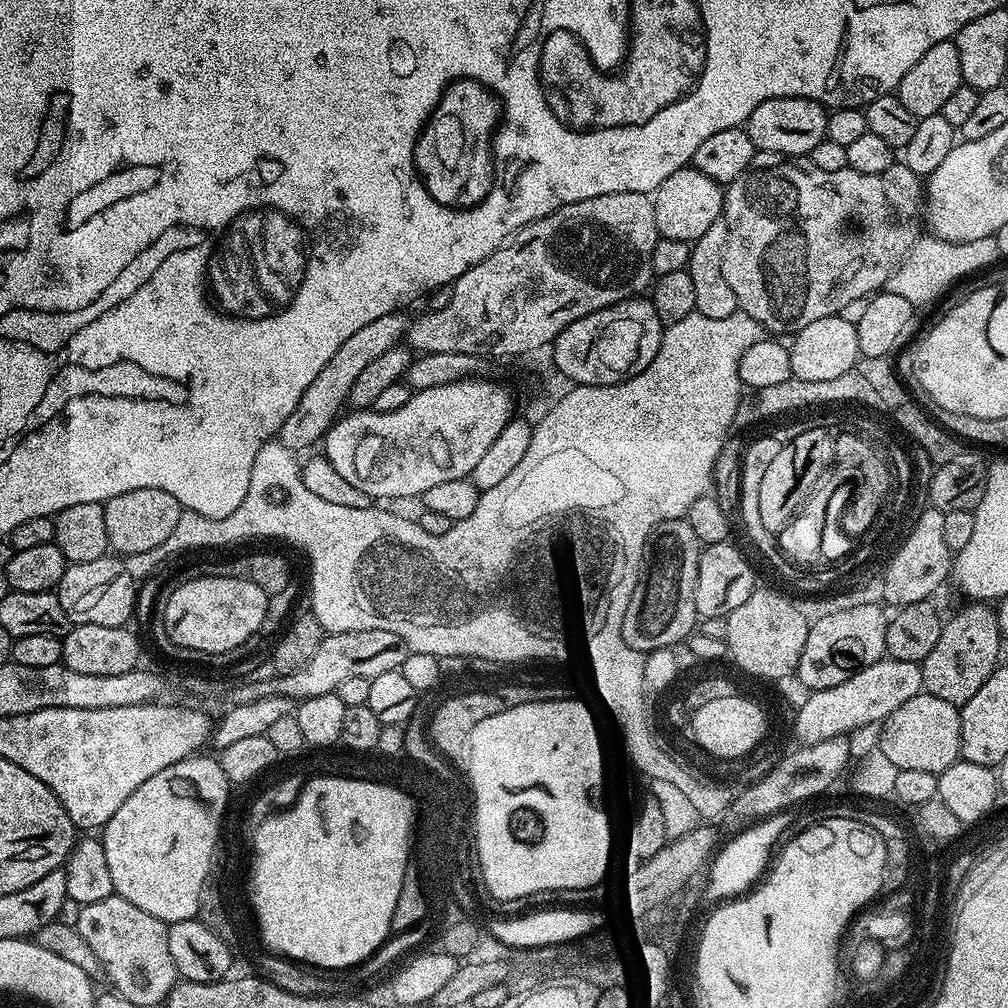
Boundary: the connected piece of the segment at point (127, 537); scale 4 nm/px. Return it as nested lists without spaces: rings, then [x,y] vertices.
[[[149,488],[126,490],[126,494],[104,501],[103,506],[109,549],[124,558],[146,554],[154,550],[154,546],[164,546],[166,538],[174,534],[174,526],[178,526],[182,511],[178,498],[166,494],[166,490]]]

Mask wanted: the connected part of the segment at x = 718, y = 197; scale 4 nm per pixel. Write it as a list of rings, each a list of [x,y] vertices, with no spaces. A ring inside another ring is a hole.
[[[685,166],[678,169],[662,186],[658,186],[652,196],[654,206],[654,222],[658,226],[661,237],[666,240],[687,240],[695,242],[706,234],[709,226],[724,215],[725,189],[706,174],[694,167]]]

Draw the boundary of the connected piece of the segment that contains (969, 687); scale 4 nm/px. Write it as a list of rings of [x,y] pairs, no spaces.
[[[968,602],[965,605],[949,620],[947,617],[943,621],[938,643],[922,661],[924,692],[957,706],[970,702],[970,698],[982,690],[982,682],[986,682],[1001,663],[1002,641],[995,607],[988,602]]]

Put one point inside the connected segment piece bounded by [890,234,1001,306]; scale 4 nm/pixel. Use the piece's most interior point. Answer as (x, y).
(933, 266)

